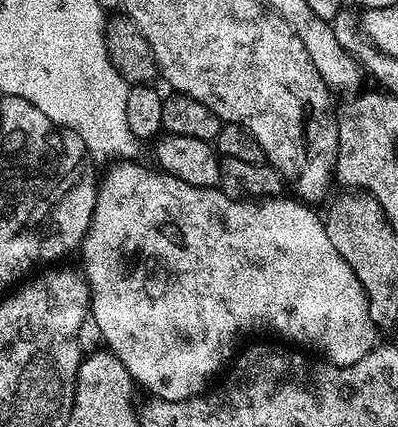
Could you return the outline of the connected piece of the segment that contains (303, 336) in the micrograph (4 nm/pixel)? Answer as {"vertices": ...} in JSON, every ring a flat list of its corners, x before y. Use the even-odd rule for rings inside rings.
{"vertices":[[122,163,107,173,98,184,98,196,89,229,82,239,80,256,86,262,84,274,90,285,90,309,93,326,100,339,103,339,109,351,128,369,128,373,137,384,147,387,154,399,164,401,184,401,194,395,201,395,207,390,210,378,221,372,235,358,238,338,249,331,275,331,283,335,291,344,302,349,309,349,325,362,335,363,338,367,352,365,360,361,376,346,374,334,376,328,368,313,368,303,358,278,352,273,348,261,336,253,332,241,328,241,326,224,305,202,297,198,279,197,261,201,239,201,230,199,220,189,196,187,180,181,161,170,144,171,137,163]]}

